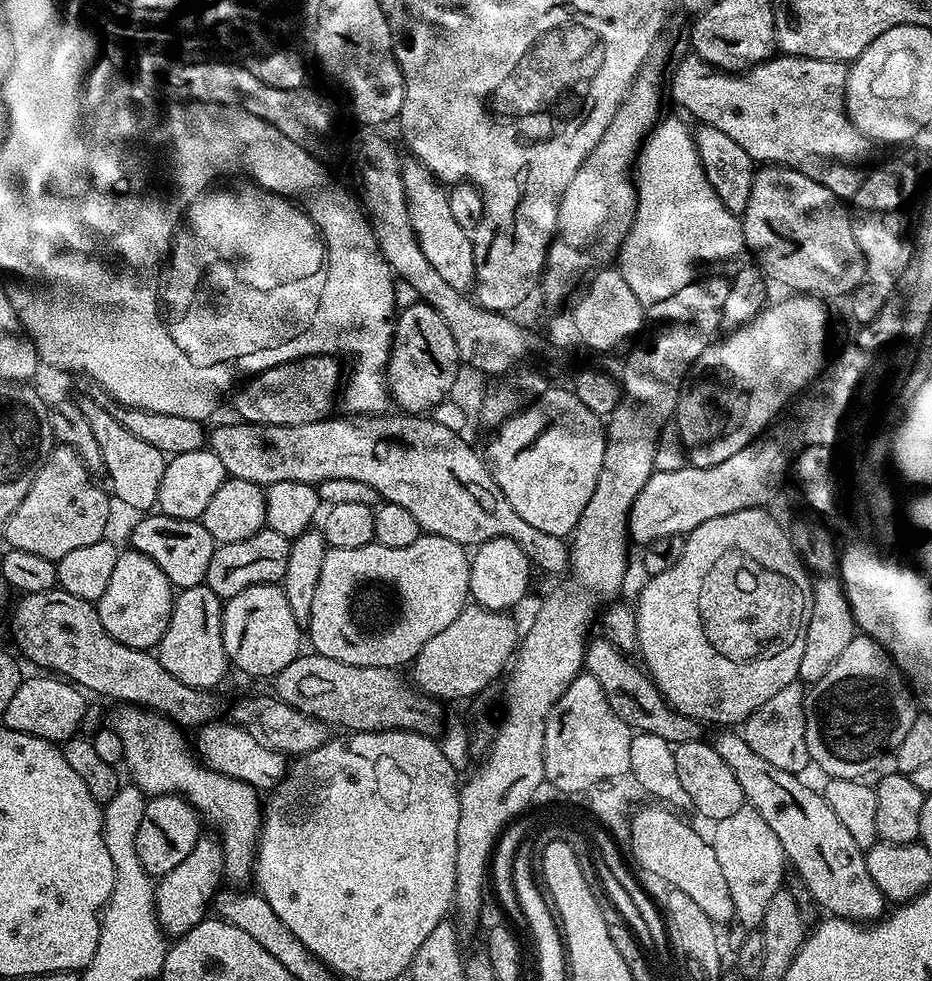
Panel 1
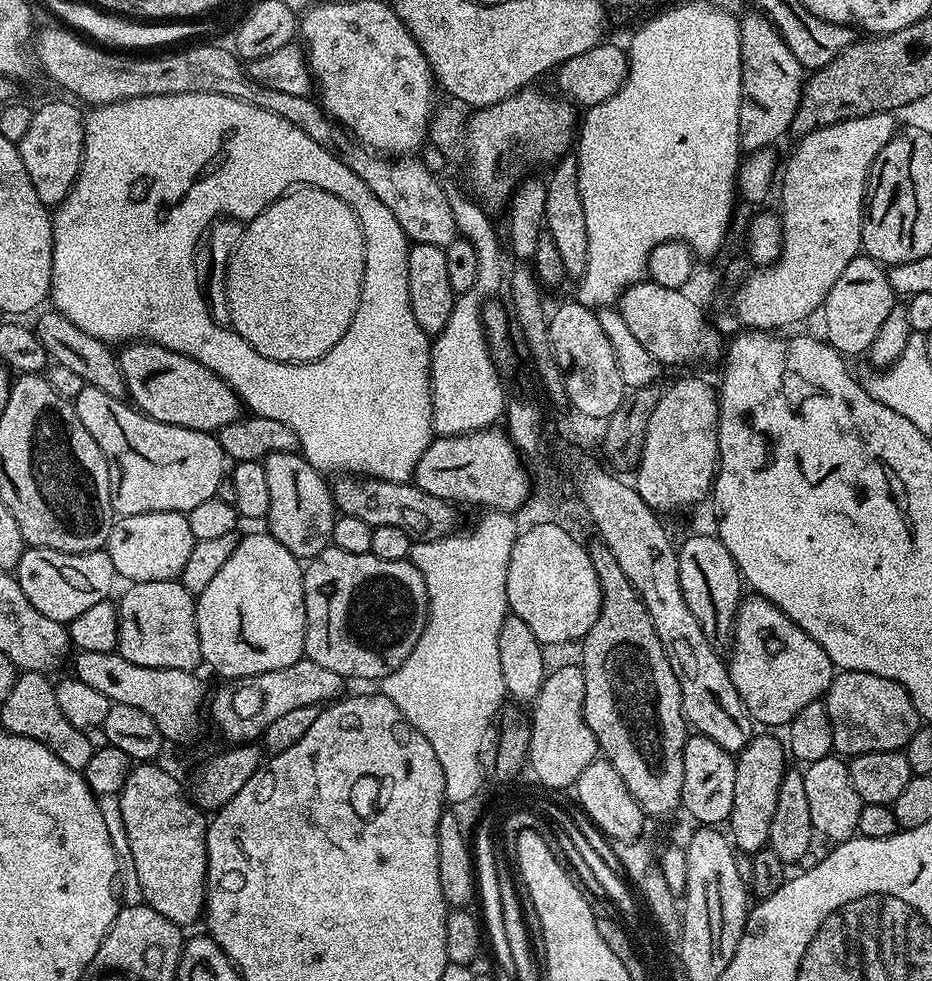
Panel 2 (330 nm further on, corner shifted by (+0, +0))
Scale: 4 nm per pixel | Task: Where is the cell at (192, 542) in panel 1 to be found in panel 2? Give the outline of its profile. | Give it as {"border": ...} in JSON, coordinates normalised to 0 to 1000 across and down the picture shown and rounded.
{"border":[[[162,522],[128,527],[121,533],[114,562],[122,573],[126,588],[133,590],[134,587],[137,593],[170,593],[192,588],[210,552],[208,544],[204,544],[204,532],[198,523]]]}

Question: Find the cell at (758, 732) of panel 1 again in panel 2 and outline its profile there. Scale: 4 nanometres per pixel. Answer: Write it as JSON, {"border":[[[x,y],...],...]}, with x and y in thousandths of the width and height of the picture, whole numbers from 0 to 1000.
{"border":[[[815,748],[808,749],[800,761],[790,771],[788,822],[781,831],[779,844],[786,861],[795,870],[810,871],[823,861],[826,834],[830,834],[830,822],[835,819],[835,801],[839,801],[843,786],[841,771],[843,775],[843,762],[838,755],[836,758],[830,751]]]}

